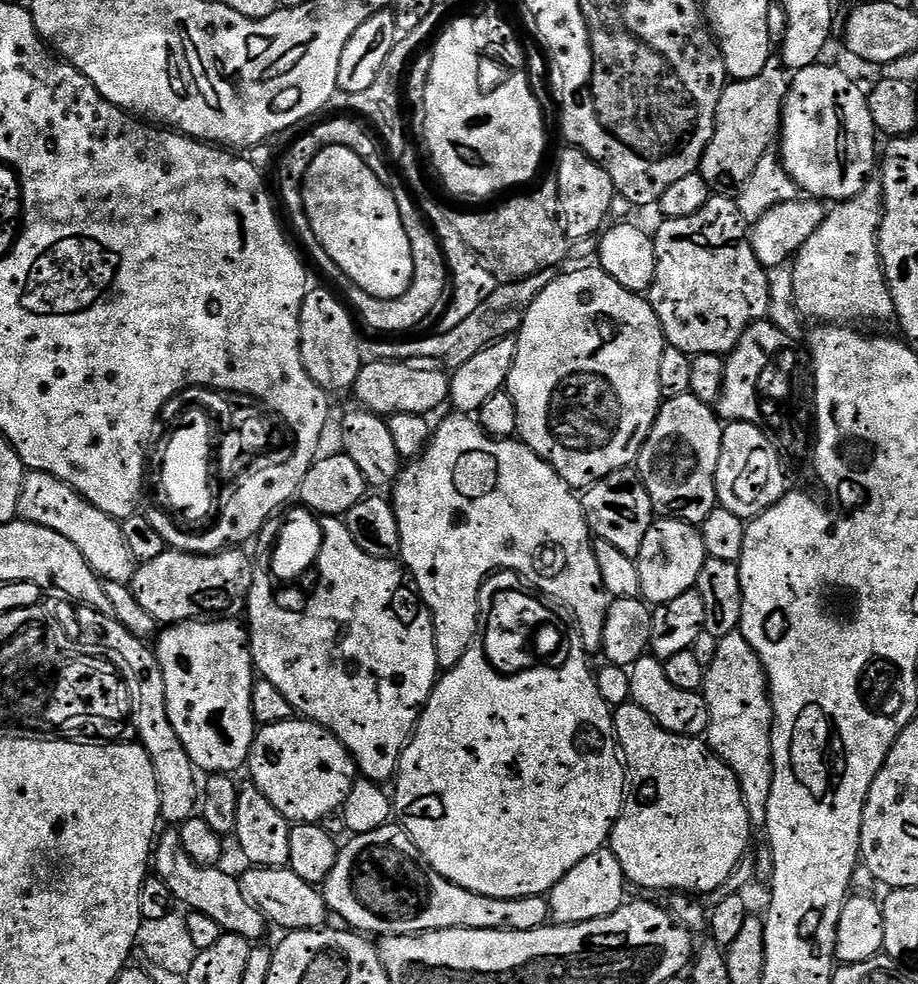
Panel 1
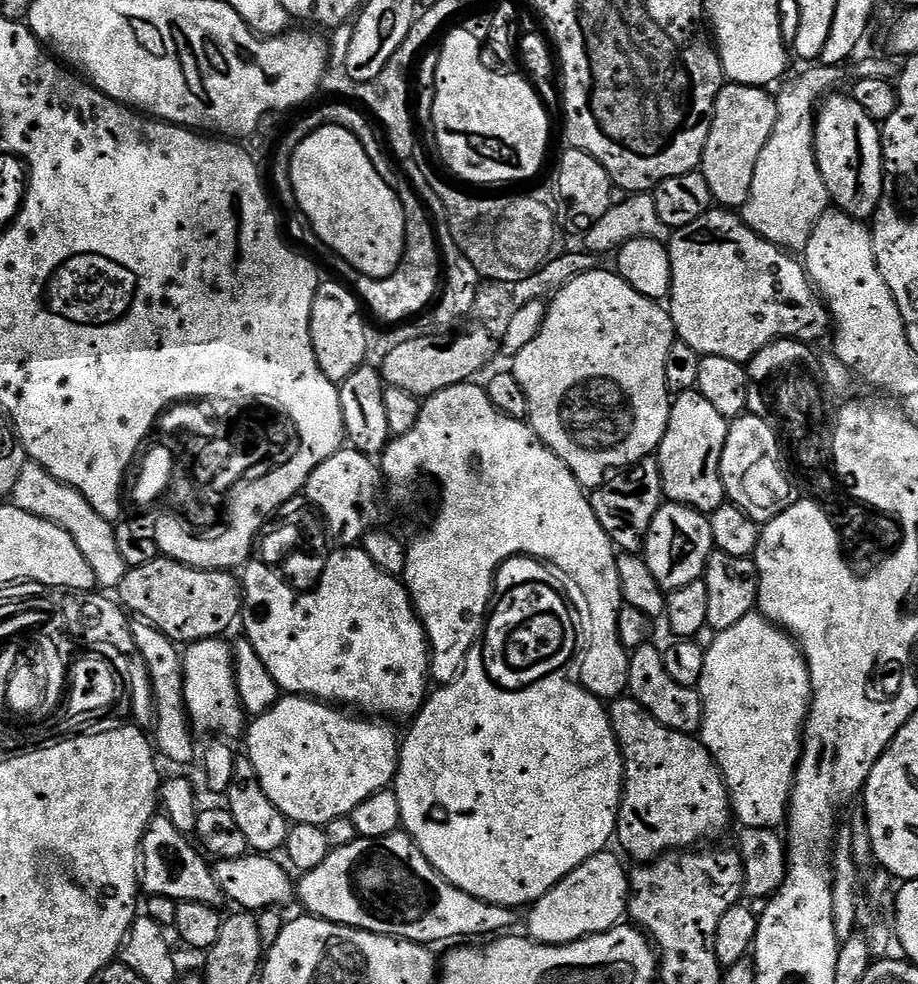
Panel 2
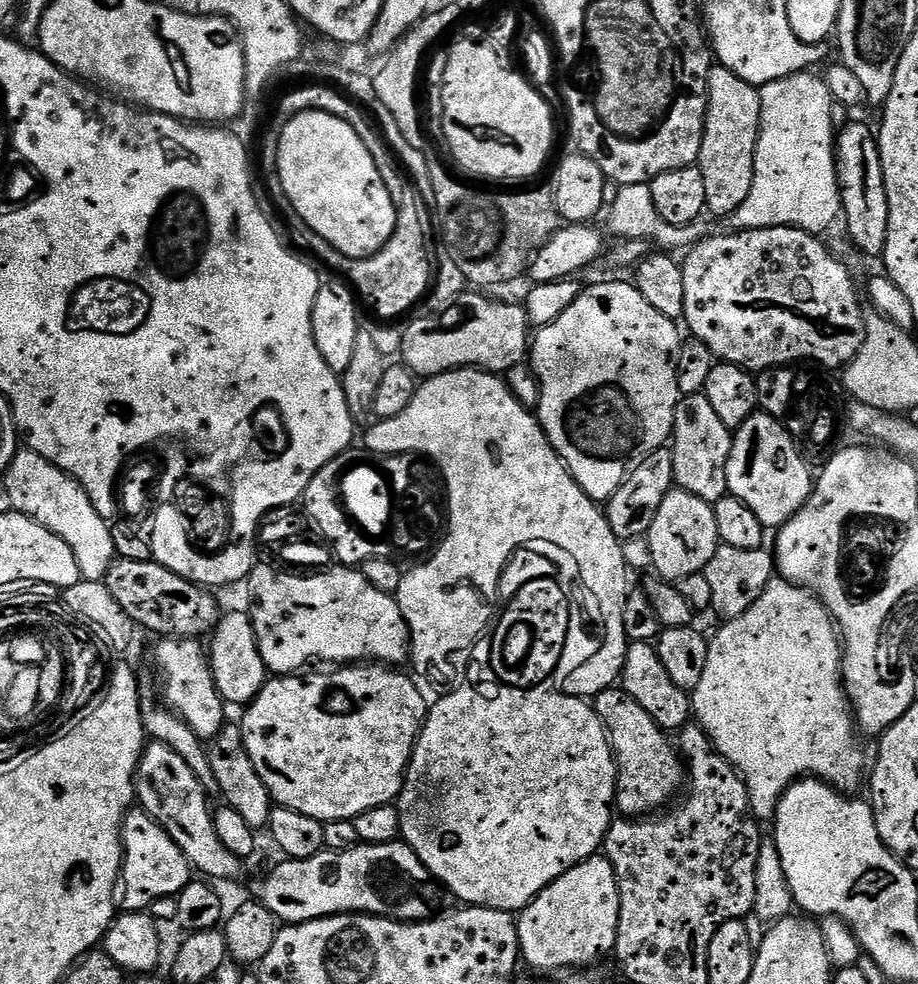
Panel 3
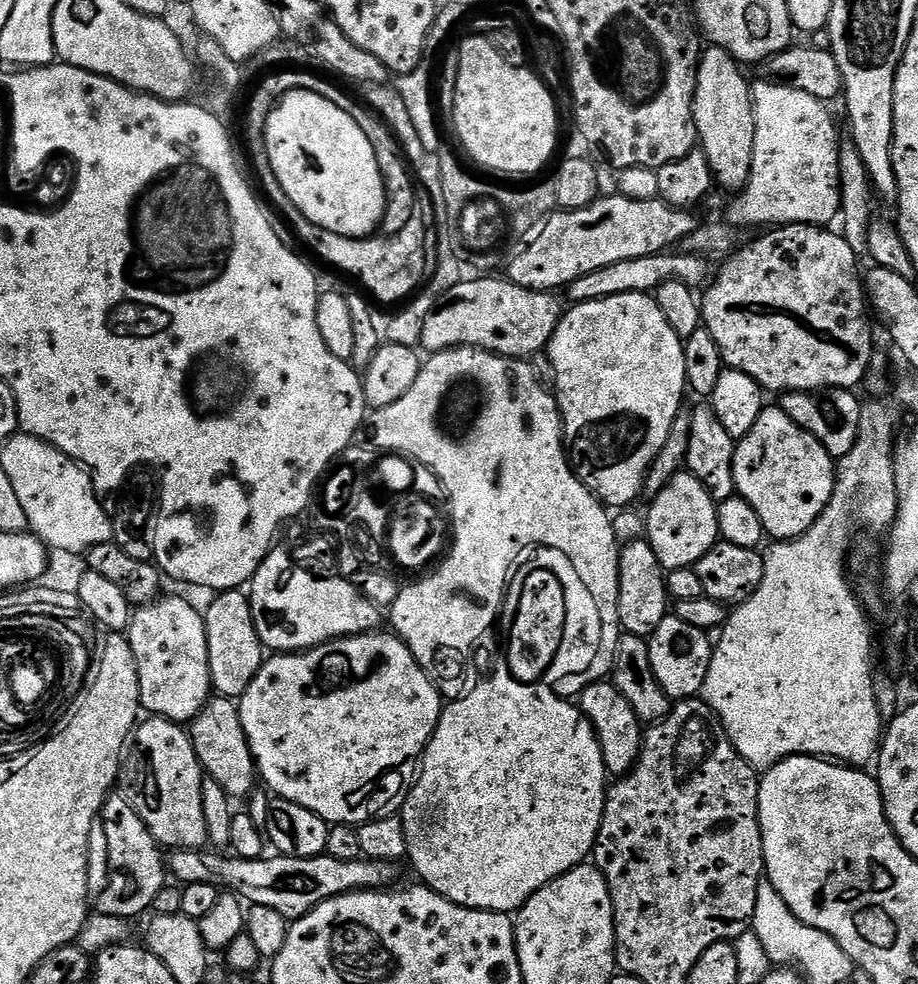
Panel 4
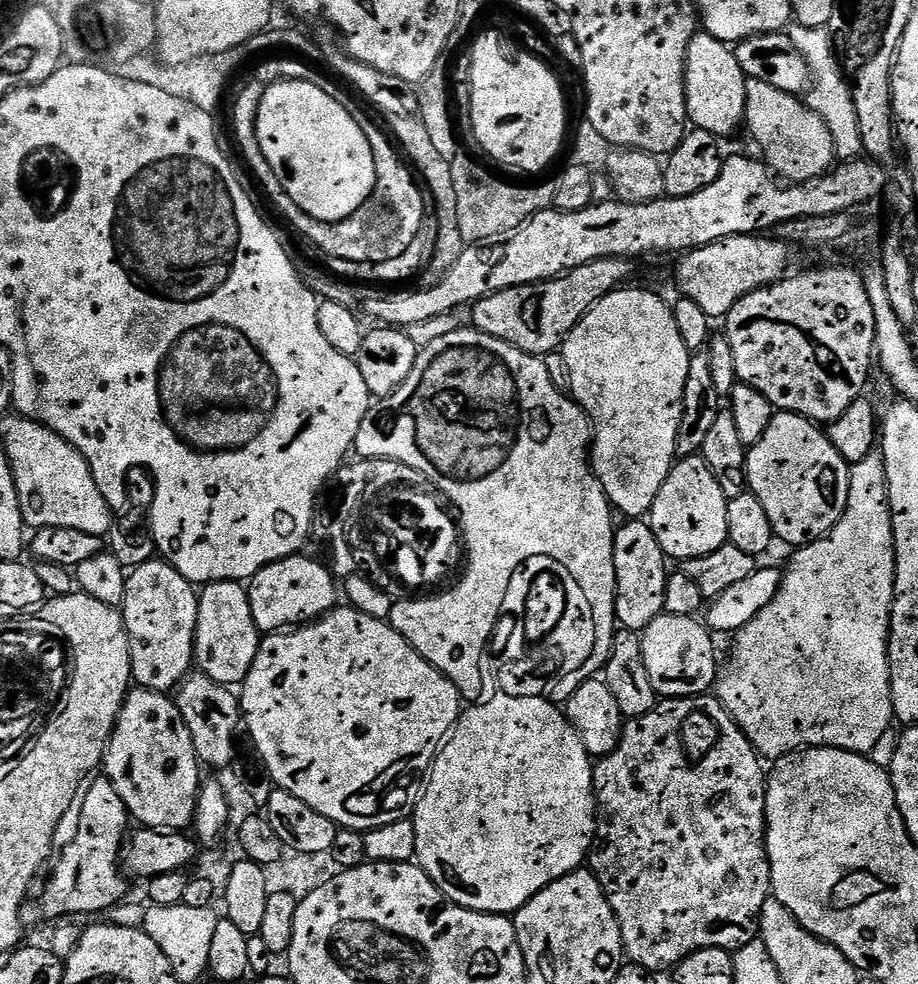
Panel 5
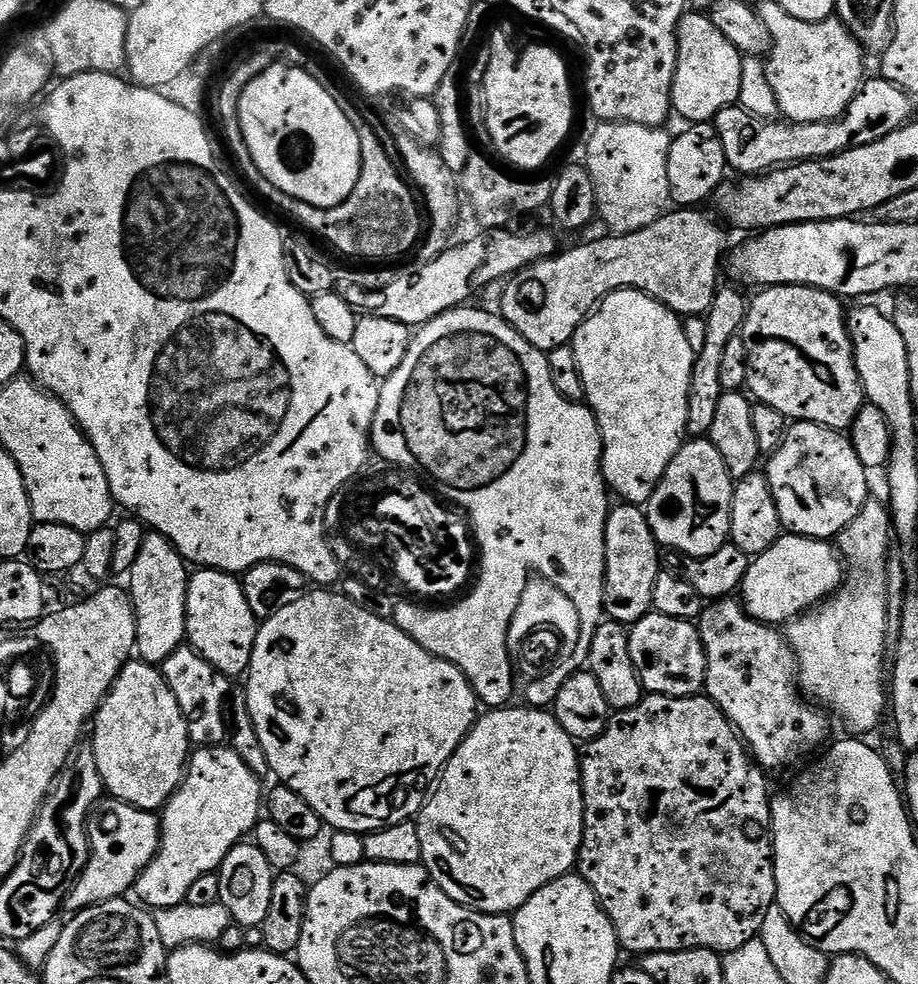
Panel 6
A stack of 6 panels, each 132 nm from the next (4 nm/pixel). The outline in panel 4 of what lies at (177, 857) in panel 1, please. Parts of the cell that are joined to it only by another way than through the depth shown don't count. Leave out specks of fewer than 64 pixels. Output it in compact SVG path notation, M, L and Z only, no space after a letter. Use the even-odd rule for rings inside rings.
M109 796L102 813L104 844L108 847L108 872L112 877L100 896L98 912L120 916L128 922L133 919L132 916L140 916L151 909L154 898L165 891L167 884L164 883L170 880L170 872L161 845L150 834L146 822L142 822L140 815L132 809L131 799L121 796Z

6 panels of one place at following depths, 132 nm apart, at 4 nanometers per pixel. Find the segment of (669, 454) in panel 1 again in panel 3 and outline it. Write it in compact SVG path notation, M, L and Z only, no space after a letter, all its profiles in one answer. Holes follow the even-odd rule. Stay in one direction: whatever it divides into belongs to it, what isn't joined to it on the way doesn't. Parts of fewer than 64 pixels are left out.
M685 396L676 407L676 417L670 437L674 458L674 484L681 492L702 498L707 504L717 504L729 495L726 466L732 449L733 429L722 426L718 414L703 396Z

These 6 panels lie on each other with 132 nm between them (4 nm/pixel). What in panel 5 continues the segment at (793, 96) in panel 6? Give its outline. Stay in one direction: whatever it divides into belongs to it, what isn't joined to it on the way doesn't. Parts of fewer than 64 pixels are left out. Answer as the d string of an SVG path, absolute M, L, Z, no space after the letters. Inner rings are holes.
M796 24L791 27L788 35L794 42L795 48L806 58L807 64L811 67L813 82L804 101L808 108L814 109L826 122L831 134L833 155L842 162L857 159L863 153L858 114L854 108L852 89L848 85L847 77L840 67L839 57L835 53L831 31L827 27L802 27Z

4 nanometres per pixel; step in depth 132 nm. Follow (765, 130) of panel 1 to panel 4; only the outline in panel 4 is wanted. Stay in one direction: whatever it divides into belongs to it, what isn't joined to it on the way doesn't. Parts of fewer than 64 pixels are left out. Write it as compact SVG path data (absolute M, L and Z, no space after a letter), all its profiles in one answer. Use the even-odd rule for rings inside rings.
M724 48L703 49L696 71L694 122L699 147L706 154L717 185L739 193L752 179L756 105L752 102L750 80L740 73L741 65Z

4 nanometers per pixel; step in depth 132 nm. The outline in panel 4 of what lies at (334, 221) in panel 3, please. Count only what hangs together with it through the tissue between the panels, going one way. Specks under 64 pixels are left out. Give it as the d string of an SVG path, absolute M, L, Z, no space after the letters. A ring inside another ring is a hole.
M307 88L287 92L268 114L268 121L264 123L264 141L268 147L268 161L282 190L286 190L286 198L290 198L302 215L310 218L310 222L322 226L322 230L330 230L352 240L371 237L375 233L372 231L383 225L386 197L376 148L370 138L362 134L362 126L358 126L346 110L338 110L334 102Z

